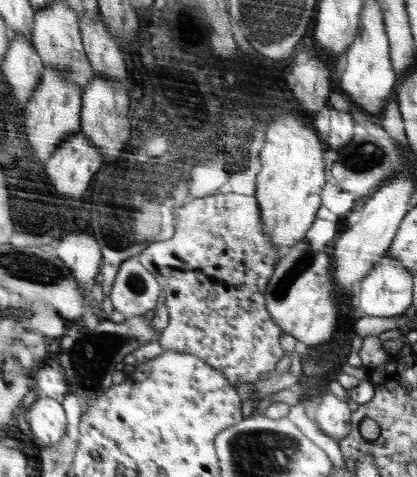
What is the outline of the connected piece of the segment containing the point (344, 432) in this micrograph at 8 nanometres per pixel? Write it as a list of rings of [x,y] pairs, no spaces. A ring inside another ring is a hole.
[[[332,393],[322,397],[322,402],[314,414],[314,421],[320,426],[320,430],[329,435],[330,438],[339,442],[351,434],[350,430],[350,408],[346,402],[338,400]]]

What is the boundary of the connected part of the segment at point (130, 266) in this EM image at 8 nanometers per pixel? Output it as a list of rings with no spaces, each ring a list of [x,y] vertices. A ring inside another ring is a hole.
[[[135,256],[122,265],[114,288],[111,296],[113,306],[131,319],[158,306],[163,285],[141,258]]]

